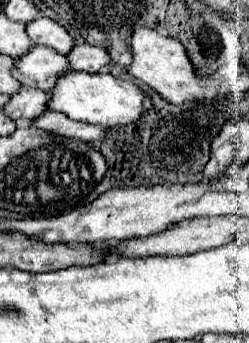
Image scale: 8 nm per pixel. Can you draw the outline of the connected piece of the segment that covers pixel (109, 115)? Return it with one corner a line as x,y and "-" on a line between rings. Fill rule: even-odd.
67,72
59,78
57,86
51,90
51,108
67,114
71,120
81,120
97,124
103,128
115,128
121,124
139,122
145,114
145,102
149,96
129,80
115,78
111,74
89,74
89,72

